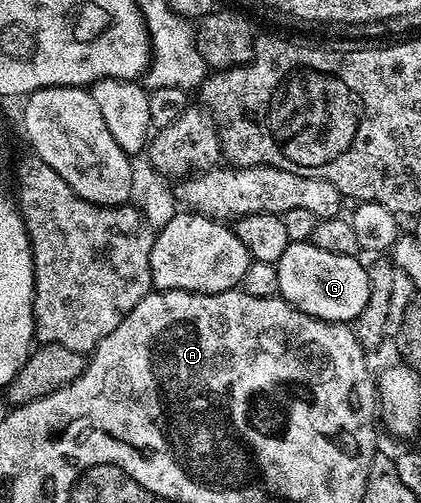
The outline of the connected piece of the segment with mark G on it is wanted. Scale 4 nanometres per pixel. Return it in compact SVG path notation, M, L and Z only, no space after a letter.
M290 241L276 263L280 297L317 320L350 323L362 312L370 294L369 272L361 262L358 257L319 250L312 241Z

